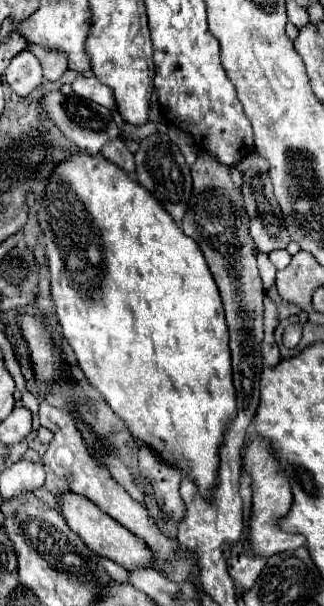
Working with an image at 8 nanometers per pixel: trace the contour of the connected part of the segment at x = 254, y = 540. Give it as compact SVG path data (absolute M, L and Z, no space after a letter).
M252 439L252 443L246 447L246 453L242 457L244 459L242 471L246 475L250 475L250 479L252 479L250 487L254 491L252 511L250 511L250 521L248 521L248 539L244 543L244 551L246 551L246 555L254 555L254 557L262 557L262 559L268 559L282 551L294 551L306 543L306 539L302 535L284 533L276 525L276 521L290 511L292 491L290 491L286 477L282 475L282 469L278 467L276 457L270 455L272 451L268 451L266 445L268 443L264 443L262 439Z

